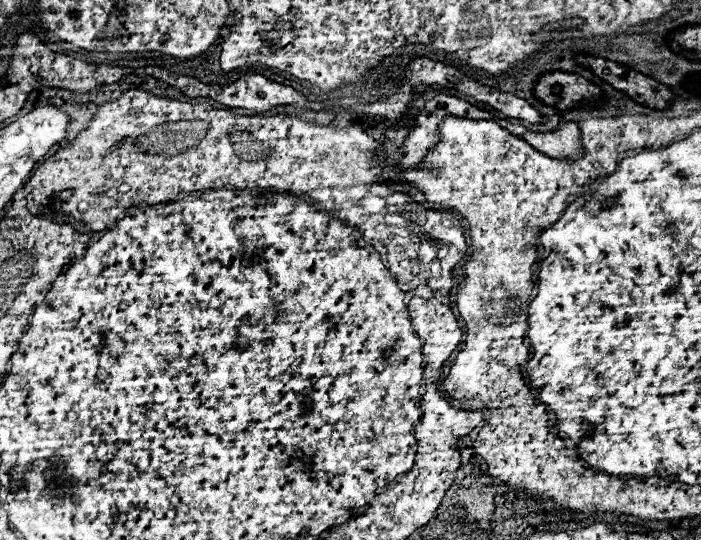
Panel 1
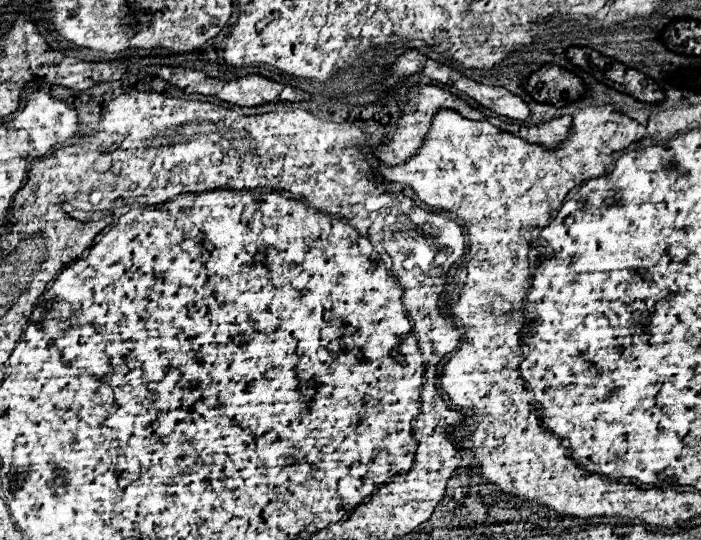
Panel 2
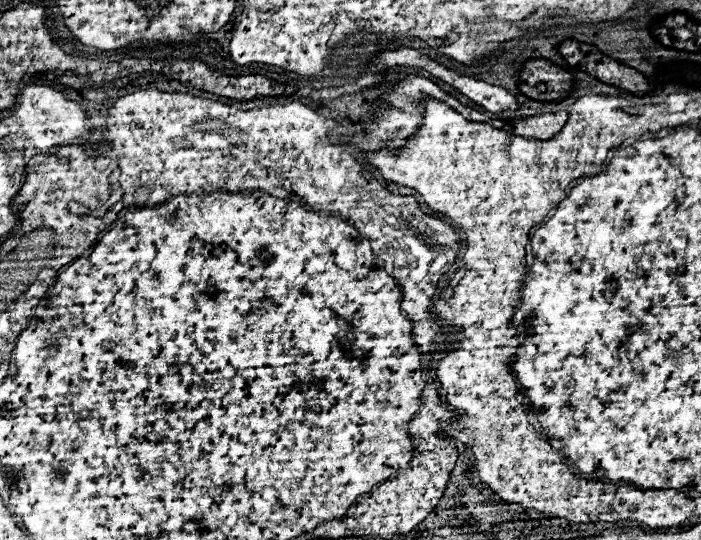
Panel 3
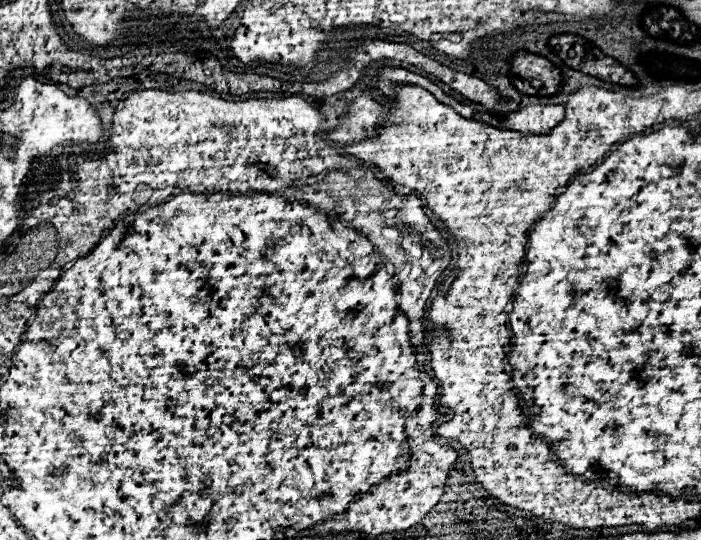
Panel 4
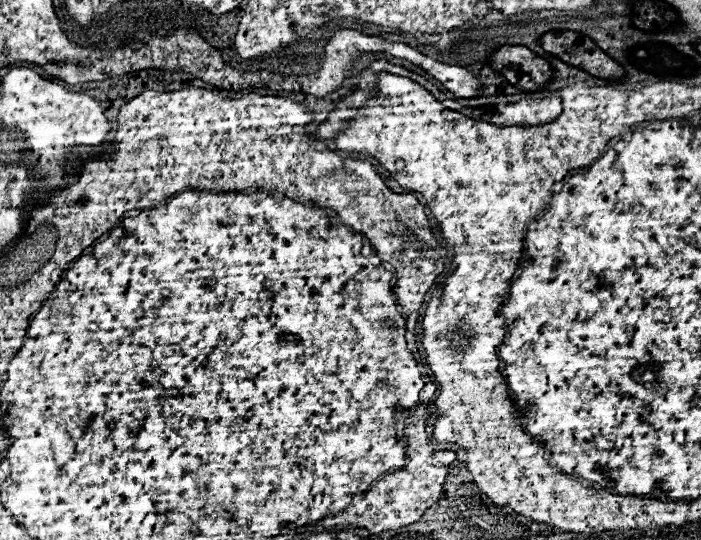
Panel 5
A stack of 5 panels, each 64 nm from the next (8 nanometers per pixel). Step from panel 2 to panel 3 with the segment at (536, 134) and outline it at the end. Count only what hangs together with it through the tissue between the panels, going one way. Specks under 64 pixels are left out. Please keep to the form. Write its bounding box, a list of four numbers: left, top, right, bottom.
[526,112,568,140]

